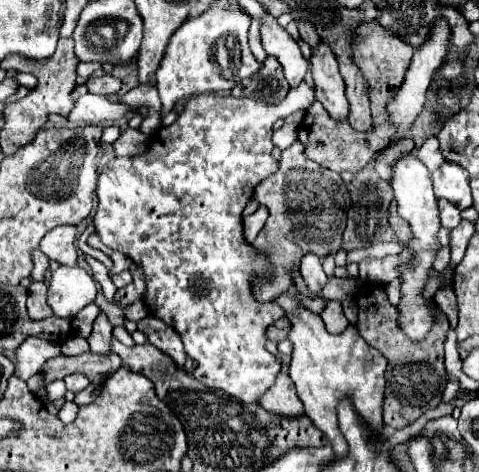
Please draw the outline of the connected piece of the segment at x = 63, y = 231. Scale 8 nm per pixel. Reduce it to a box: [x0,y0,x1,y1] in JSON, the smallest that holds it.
[40,226,76,266]

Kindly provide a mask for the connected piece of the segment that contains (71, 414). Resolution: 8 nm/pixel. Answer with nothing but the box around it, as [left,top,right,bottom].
[58,402,78,424]

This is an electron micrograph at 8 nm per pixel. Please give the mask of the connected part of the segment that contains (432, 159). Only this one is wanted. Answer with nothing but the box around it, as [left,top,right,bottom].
[418,138,444,172]

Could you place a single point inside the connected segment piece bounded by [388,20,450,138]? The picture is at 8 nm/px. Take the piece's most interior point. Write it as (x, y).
(406, 105)

